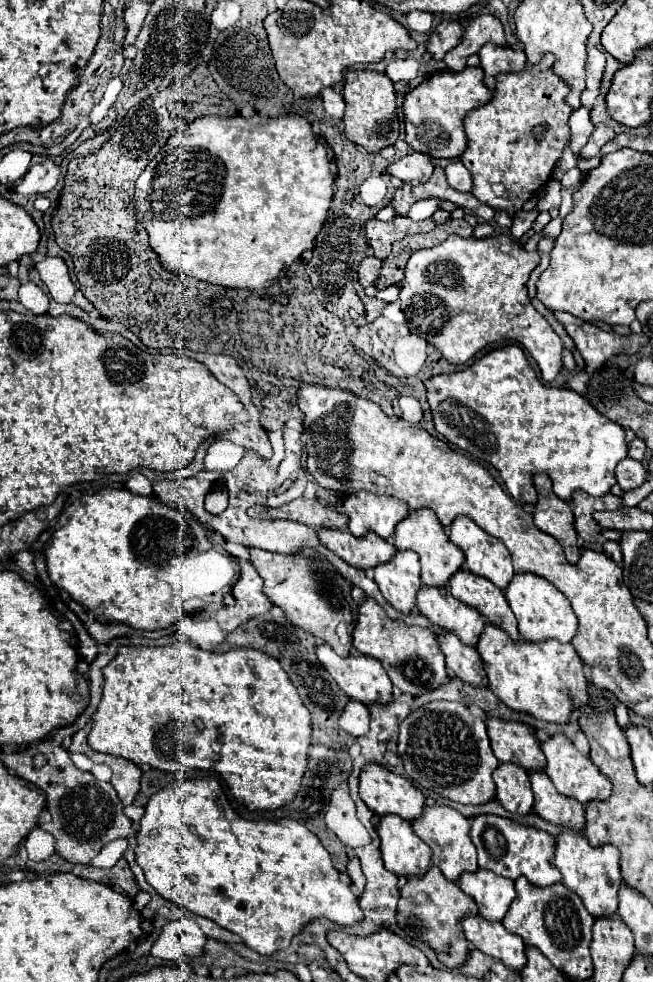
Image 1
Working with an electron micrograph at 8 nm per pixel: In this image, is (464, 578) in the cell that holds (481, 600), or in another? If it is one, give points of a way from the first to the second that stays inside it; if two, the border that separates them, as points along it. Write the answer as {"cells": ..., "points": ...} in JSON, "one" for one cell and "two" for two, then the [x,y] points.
{"cells":"one","points":[[477,600],[463,591]]}

